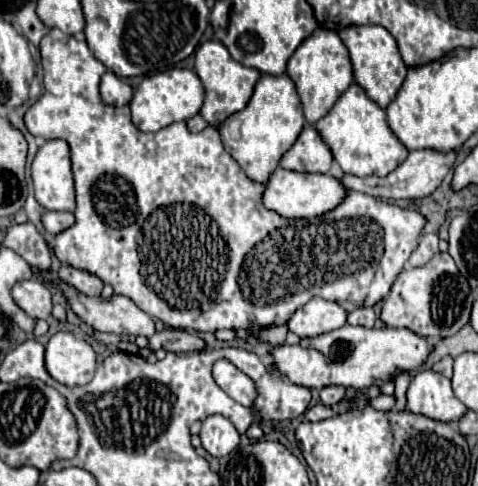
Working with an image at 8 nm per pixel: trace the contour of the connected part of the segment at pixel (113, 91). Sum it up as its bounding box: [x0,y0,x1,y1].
[101,71,133,107]

